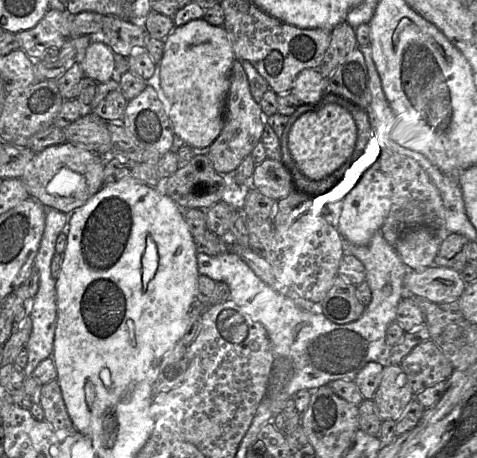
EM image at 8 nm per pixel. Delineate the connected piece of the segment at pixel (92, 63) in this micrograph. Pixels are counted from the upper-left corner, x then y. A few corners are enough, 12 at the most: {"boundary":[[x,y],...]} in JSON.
{"boundary":[[95,39],[80,65],[85,77],[105,83],[115,75],[113,51]]}

